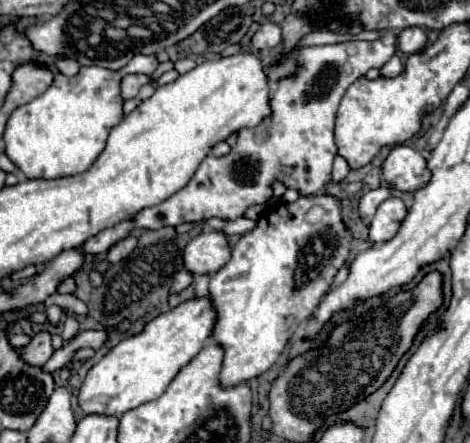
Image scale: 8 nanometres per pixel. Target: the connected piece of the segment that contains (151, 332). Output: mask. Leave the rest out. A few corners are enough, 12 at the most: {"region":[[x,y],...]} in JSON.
{"region":[[190,299],[120,341],[86,375],[84,415],[158,399],[214,329]]}

